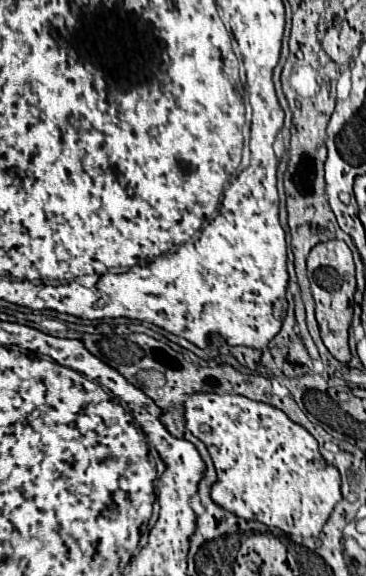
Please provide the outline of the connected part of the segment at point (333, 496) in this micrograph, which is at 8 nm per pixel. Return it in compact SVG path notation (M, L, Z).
M185 394L185 428L209 450L217 480L211 486L211 500L223 510L281 528L287 534L317 536L341 500L339 470L327 464L317 440L289 416L265 402L255 402L239 394Z

